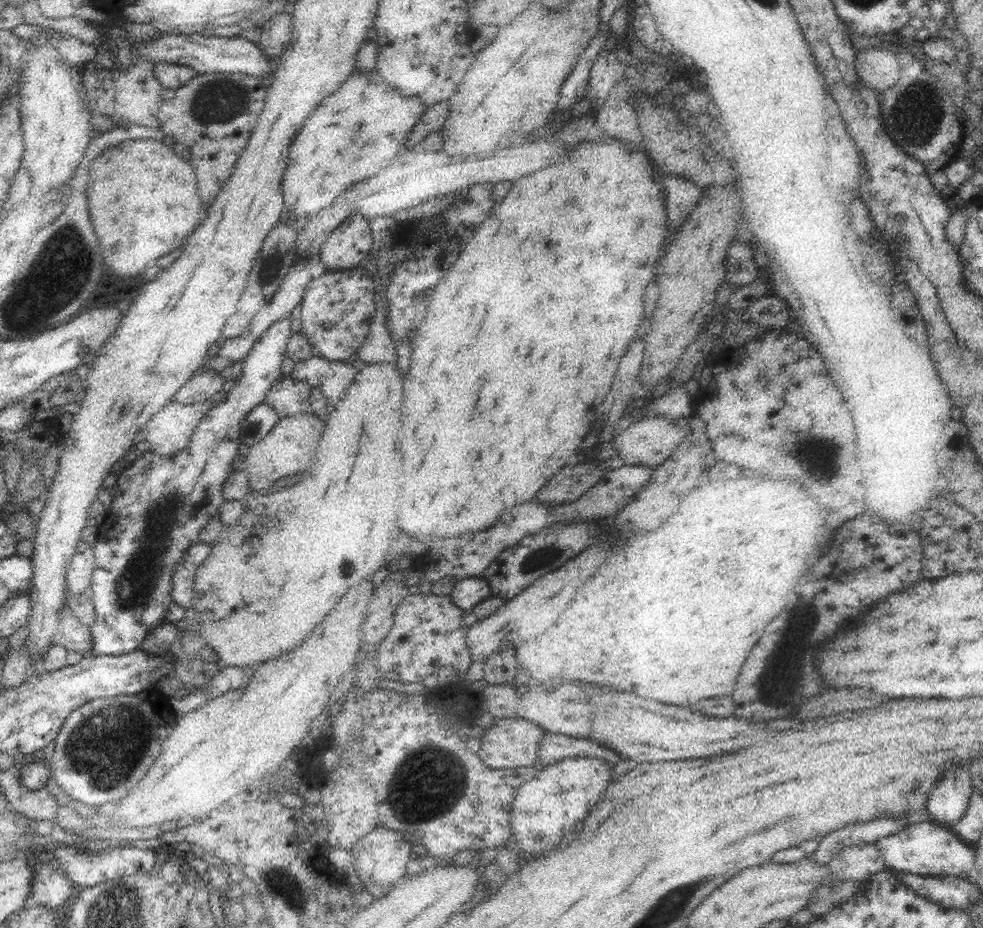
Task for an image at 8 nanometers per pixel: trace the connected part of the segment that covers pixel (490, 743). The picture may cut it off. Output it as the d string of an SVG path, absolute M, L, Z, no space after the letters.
M500 719L496 724L489 726L482 733L482 746L480 746L481 763L492 770L514 770L515 768L532 766L536 762L537 748L540 736L544 730L538 725L525 719Z

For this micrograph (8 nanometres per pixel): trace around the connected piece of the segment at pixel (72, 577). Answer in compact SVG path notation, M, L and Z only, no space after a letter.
M89 542L74 554L66 568L66 584L70 594L82 594L90 589L94 570L94 550Z

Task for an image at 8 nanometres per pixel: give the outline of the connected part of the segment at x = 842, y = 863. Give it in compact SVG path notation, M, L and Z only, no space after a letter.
M866 842L862 846L844 846L840 854L829 862L829 870L839 882L859 883L886 868L875 843Z

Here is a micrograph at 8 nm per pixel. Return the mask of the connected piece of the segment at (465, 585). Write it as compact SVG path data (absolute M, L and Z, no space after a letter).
M467 576L456 581L449 594L452 603L469 614L470 609L485 598L492 596L490 583L482 577Z

